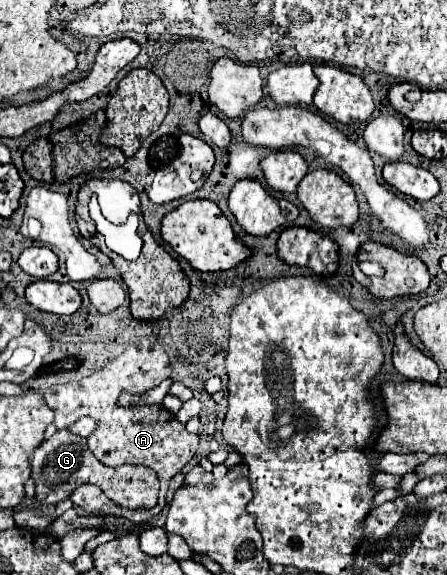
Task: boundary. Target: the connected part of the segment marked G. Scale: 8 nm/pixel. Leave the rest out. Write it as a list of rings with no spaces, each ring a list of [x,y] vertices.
[[[58,430],[52,438],[44,440],[30,456],[32,480],[36,484],[36,500],[42,504],[58,504],[82,484],[96,484],[112,502],[124,508],[152,508],[158,502],[158,476],[148,466],[104,466],[86,444],[86,438],[70,430]]]

